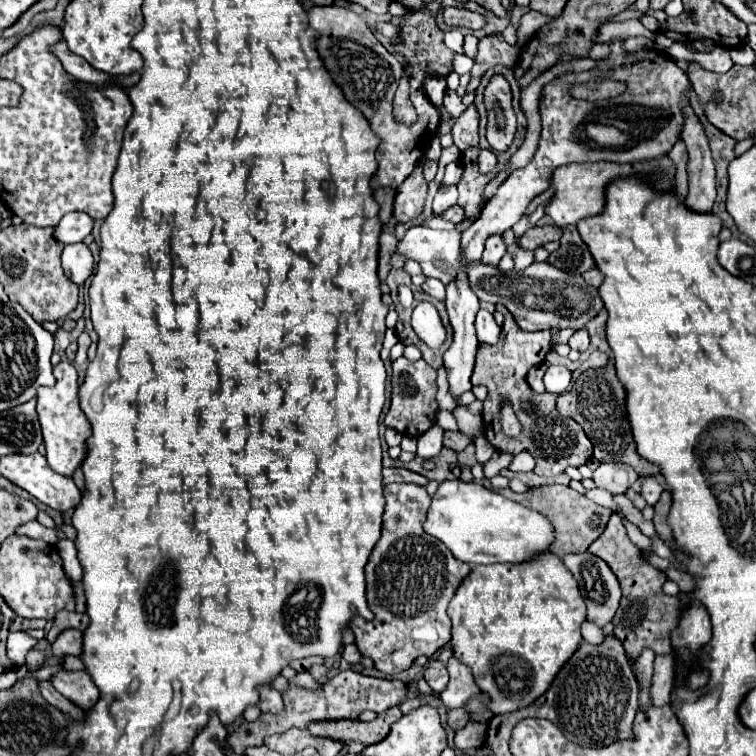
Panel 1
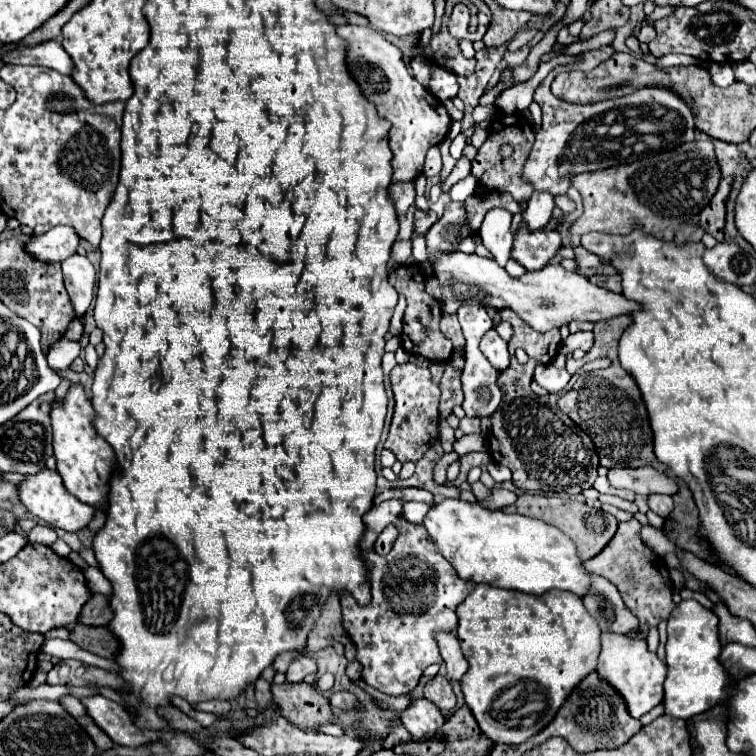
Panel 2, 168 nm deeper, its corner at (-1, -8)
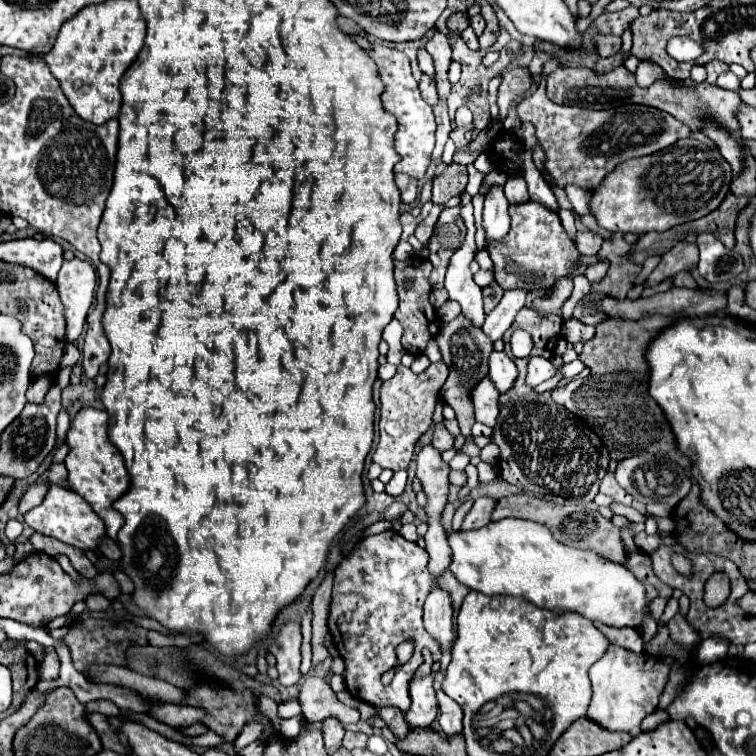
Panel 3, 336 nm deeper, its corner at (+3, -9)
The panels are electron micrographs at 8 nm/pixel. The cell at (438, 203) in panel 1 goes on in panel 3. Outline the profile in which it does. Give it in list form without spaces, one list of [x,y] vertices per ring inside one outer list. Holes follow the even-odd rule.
[[[464,195],[460,205],[442,209],[442,213],[438,217],[438,223],[434,227],[434,233],[432,233],[432,237],[426,245],[428,251],[430,251],[428,261],[434,267],[432,275],[430,275],[430,283],[436,289],[444,287],[444,275],[446,275],[446,269],[448,269],[448,261],[450,261],[452,253],[456,249],[460,249],[460,245],[464,243],[466,225],[464,225],[464,219],[460,215],[460,209],[468,201],[470,201],[470,197]]]

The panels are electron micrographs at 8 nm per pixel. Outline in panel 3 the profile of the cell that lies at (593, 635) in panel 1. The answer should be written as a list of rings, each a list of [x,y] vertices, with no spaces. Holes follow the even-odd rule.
[[[610,645],[606,653],[590,667],[592,681],[592,703],[588,707],[588,717],[600,721],[606,729],[626,731],[634,737],[642,733],[640,723],[658,707],[658,699],[666,687],[670,665],[658,657],[646,653],[634,653],[630,649],[620,649],[620,645]]]

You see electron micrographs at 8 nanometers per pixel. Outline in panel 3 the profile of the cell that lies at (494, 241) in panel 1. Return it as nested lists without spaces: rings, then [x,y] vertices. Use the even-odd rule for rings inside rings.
[[[502,187],[490,189],[484,199],[484,215],[482,227],[486,231],[486,241],[502,241],[510,231],[510,215],[508,215],[508,201],[502,193]]]

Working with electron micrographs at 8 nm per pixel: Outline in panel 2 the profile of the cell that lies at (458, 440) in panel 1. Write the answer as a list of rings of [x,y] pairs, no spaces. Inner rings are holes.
[[[440,420],[440,443],[444,452],[452,452],[454,444],[454,429],[449,426],[446,420]]]

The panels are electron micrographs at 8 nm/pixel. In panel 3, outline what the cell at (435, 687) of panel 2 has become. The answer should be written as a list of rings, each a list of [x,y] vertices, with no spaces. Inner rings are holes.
[[[442,689],[436,691],[436,699],[438,699],[438,707],[440,707],[440,717],[438,717],[440,729],[446,735],[460,733],[462,731],[462,709],[460,709],[460,705],[454,699],[450,699]]]

